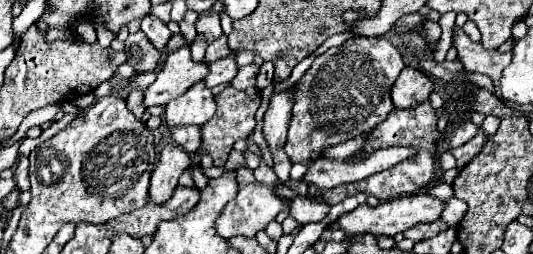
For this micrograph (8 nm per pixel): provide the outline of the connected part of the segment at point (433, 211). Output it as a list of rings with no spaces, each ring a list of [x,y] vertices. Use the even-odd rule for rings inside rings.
[[[414,193],[414,195],[404,195],[404,197],[394,197],[390,201],[384,201],[376,207],[370,207],[370,205],[358,205],[354,211],[348,211],[344,215],[338,217],[338,221],[334,221],[348,237],[350,235],[356,235],[356,233],[374,233],[376,237],[378,235],[390,235],[394,237],[396,233],[402,233],[406,231],[408,227],[412,225],[418,225],[418,223],[424,223],[424,221],[436,221],[440,217],[444,209],[444,201],[440,199],[434,199],[426,193]]]

